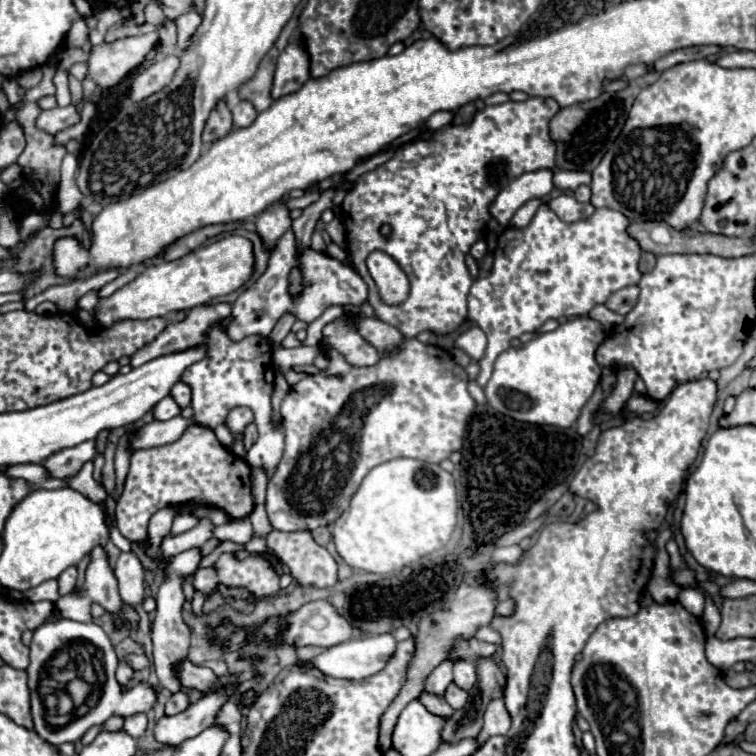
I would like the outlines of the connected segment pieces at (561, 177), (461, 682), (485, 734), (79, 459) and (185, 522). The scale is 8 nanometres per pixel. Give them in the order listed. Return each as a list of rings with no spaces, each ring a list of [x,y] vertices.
[[[557,170],[555,174],[555,186],[563,192],[573,192],[575,188],[589,184],[591,174],[589,172],[567,172],[567,170]]]
[[[459,660],[455,662],[455,684],[463,690],[471,690],[475,684],[477,684],[477,672],[475,672],[475,666],[473,662],[467,662],[467,660]]]
[[[497,698],[493,700],[489,706],[487,706],[487,712],[485,712],[485,724],[483,724],[483,730],[479,732],[477,736],[477,744],[483,746],[487,742],[487,738],[495,736],[495,734],[507,734],[511,726],[511,718],[509,718],[509,712],[505,710],[503,706],[503,700]]]
[[[89,440],[89,442],[83,442],[83,444],[77,444],[73,448],[65,448],[53,456],[49,456],[45,462],[43,462],[43,468],[47,470],[47,474],[51,478],[61,478],[61,480],[67,480],[71,476],[75,476],[85,462],[93,460],[95,458],[95,442]]]
[[[189,514],[189,516],[177,516],[175,520],[173,520],[173,528],[171,528],[171,534],[181,534],[181,532],[187,532],[187,530],[191,530],[191,528],[195,528],[195,524],[199,524],[199,520],[193,516],[193,514]]]

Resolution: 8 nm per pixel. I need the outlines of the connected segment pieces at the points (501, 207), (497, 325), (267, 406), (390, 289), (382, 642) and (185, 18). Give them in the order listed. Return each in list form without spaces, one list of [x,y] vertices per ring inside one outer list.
[[[547,168],[525,172],[523,176],[515,178],[491,204],[493,218],[507,226],[513,214],[531,198],[543,198],[553,190],[553,172]]]
[[[549,204],[541,206],[543,210],[537,210],[531,224],[527,228],[507,228],[499,236],[499,244],[495,248],[495,262],[493,270],[487,278],[479,278],[471,286],[469,294],[469,318],[477,322],[477,326],[487,334],[489,344],[479,360],[481,372],[477,376],[477,384],[485,386],[491,378],[493,364],[501,352],[509,348],[509,342],[513,338],[519,338],[525,332],[537,330],[545,320],[549,318],[575,318],[575,316],[587,316],[589,310],[597,304],[605,304],[611,292],[629,286],[639,284],[639,256],[641,248],[639,244],[627,236],[625,228],[629,220],[615,210],[599,208],[595,214],[581,222],[563,222],[555,212],[551,212]]]
[[[211,332],[211,348],[207,348],[207,356],[195,362],[187,372],[183,372],[183,384],[187,384],[193,392],[191,408],[195,422],[207,428],[215,428],[225,424],[227,412],[235,406],[247,406],[255,414],[255,424],[259,438],[247,450],[245,460],[249,466],[265,470],[267,478],[275,474],[279,460],[283,458],[283,424],[273,422],[273,358],[271,358],[271,344],[263,336],[247,336],[241,342],[233,342],[225,332]]]
[[[373,252],[367,258],[369,274],[379,284],[379,296],[389,306],[399,306],[409,294],[409,280],[405,272],[385,252]]]
[[[393,634],[361,636],[359,640],[351,640],[351,642],[343,642],[343,644],[331,646],[331,648],[327,648],[323,654],[319,654],[315,660],[311,660],[311,662],[299,662],[299,664],[315,666],[315,668],[319,668],[323,674],[333,676],[333,678],[365,680],[367,676],[379,674],[379,672],[387,666],[387,660],[395,654],[395,648],[397,648],[397,640],[393,638]]]
[[[191,8],[187,14],[175,18],[175,24],[177,24],[177,42],[179,42],[179,48],[185,48],[193,36],[193,32],[197,30],[199,26],[199,12],[195,8]]]

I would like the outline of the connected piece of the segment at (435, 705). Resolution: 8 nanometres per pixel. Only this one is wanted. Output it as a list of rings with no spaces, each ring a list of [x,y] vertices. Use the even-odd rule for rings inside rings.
[[[421,692],[421,696],[419,696],[419,702],[431,712],[431,714],[437,714],[437,716],[445,716],[445,718],[449,718],[451,714],[453,714],[453,708],[445,702],[445,698],[443,696],[431,696],[429,692]]]

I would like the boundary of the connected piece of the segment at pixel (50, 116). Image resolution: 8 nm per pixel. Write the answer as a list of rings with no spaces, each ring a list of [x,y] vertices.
[[[73,104],[65,106],[65,108],[51,108],[51,110],[43,110],[39,114],[39,120],[35,124],[39,124],[39,130],[45,130],[49,134],[55,134],[59,130],[65,130],[67,126],[75,124],[79,120],[79,114],[75,110]]]

